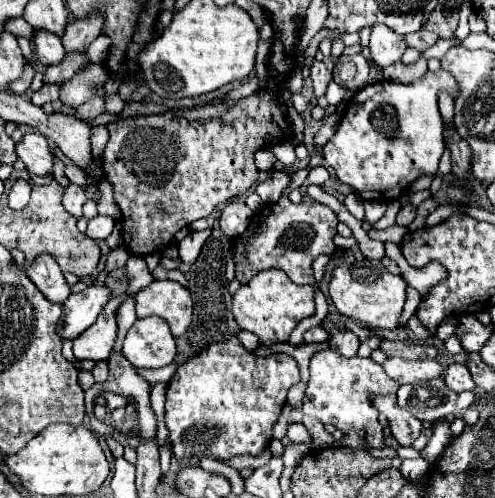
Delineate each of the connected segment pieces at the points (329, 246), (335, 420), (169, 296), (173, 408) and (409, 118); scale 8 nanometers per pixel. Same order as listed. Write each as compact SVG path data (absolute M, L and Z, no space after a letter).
M288 197L266 205L258 215L250 219L248 229L234 239L234 263L236 263L236 279L240 283L250 281L258 271L266 269L282 269L294 283L312 285L312 261L322 253L334 253L336 247L332 243L336 235L338 217L336 213L312 197L304 197L300 205L294 205Z
M324 349L316 351L310 359L310 381L304 391L302 411L304 415L316 417L318 421L332 423L346 437L344 445L352 449L368 449L368 447L384 447L382 425L378 423L378 411L370 403L370 393L396 393L398 383L394 383L382 369L382 365L372 359L360 357L344 357L338 351Z
M152 281L146 289L142 289L136 295L136 315L138 317L158 315L158 317L166 319L174 337L180 337L188 329L188 325L192 321L192 313L194 313L194 309L192 309L190 293L188 293L186 287L182 287L176 281Z
M238 337L206 347L202 353L182 363L166 389L166 427L170 431L170 445L176 457L188 463L200 461L202 455L210 455L218 461L236 455L258 455L272 439L272 425L276 423L282 405L286 403L288 389L300 381L298 365L290 355L272 353L266 357L254 357L252 351L244 349Z
M440 69L440 71L436 71L436 73L428 71L422 79L414 81L414 83L408 83L408 85L396 83L396 81L376 81L376 83L370 83L370 85L362 87L360 91L356 91L354 97L350 99L348 107L346 107L344 113L342 113L338 131L336 131L334 137L324 145L324 159L326 159L326 163L334 169L338 181L350 185L362 199L368 199L368 201L384 201L384 203L388 203L388 201L394 201L394 199L398 199L400 195L404 195L404 191L406 191L406 189L412 185L412 181L418 179L420 175L436 175L440 157L442 157L442 153L444 153L444 123L442 123L442 115L440 115L440 111L438 111L438 93L440 93L440 91L446 91L446 93L450 93L452 97L456 97L456 95L460 93L458 81L456 81L448 71L444 71L444 69Z

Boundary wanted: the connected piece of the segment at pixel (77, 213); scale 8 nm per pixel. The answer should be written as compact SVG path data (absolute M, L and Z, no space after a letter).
M68 185L68 189L64 191L64 209L66 209L72 217L80 219L80 217L82 217L82 205L84 205L84 203L86 203L86 195L84 195L82 187L78 187L78 185Z

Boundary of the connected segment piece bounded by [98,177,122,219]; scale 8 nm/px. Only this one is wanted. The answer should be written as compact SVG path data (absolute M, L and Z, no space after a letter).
M106 177L100 181L98 213L102 213L102 215L110 215L110 217L114 217L114 219L120 219L120 217L122 217L122 213L120 213L120 207L118 207L118 205L116 205L116 201L114 201L112 187L110 187L110 183L106 181Z

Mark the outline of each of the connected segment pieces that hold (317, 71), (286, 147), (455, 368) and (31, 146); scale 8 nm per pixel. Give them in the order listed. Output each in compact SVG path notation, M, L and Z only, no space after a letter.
M314 61L312 63L312 83L314 83L314 99L320 99L324 97L330 81L332 81L332 73L324 67L324 63L320 61Z
M282 141L282 143L276 143L270 147L274 151L274 155L278 157L280 163L284 163L286 167L292 167L294 165L294 159L296 159L296 153L294 153L294 145L288 143L288 141Z
M452 363L446 373L444 373L444 383L452 389L452 391L472 391L474 389L474 381L470 377L470 371L466 369L466 365L458 365Z
M26 133L20 143L16 143L16 155L24 161L26 169L32 175L46 175L52 171L52 149L44 135L40 133Z

